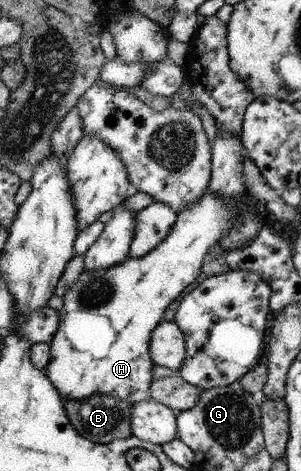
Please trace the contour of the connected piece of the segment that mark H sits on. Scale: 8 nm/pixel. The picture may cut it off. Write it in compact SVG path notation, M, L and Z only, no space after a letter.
M248 192L244 193L244 197L240 201L226 201L224 197L220 197L218 193L208 193L198 203L192 203L190 207L182 209L178 214L178 219L176 220L176 225L172 228L172 233L159 245L154 251L148 253L147 256L136 258L131 258L128 256L128 259L124 263L119 263L110 267L110 269L96 269L94 273L90 271L83 271L76 281L74 281L74 287L68 289L68 293L62 297L64 301L64 307L57 311L61 318L59 331L56 332L55 339L49 343L50 347L50 361L46 365L46 369L43 370L48 376L48 381L52 382L52 385L56 386L56 389L59 390L60 397L66 401L71 399L72 401L78 401L78 399L88 399L92 395L110 395L110 397L116 397L120 401L126 401L126 403L136 403L138 401L146 401L151 399L151 384L154 383L152 378L152 367L154 367L155 362L151 358L151 339L154 335L154 331L159 327L160 321L164 319L168 308L171 306L172 301L180 300L182 295L189 290L189 288L194 286L194 283L198 280L200 272L203 269L203 261L206 259L207 254L214 250L214 246L218 244L226 235L230 233L232 229L232 224L235 224L236 221L239 221L240 217L246 217L246 215L252 215L252 213L261 212L262 208L254 201L252 195L248 195Z

